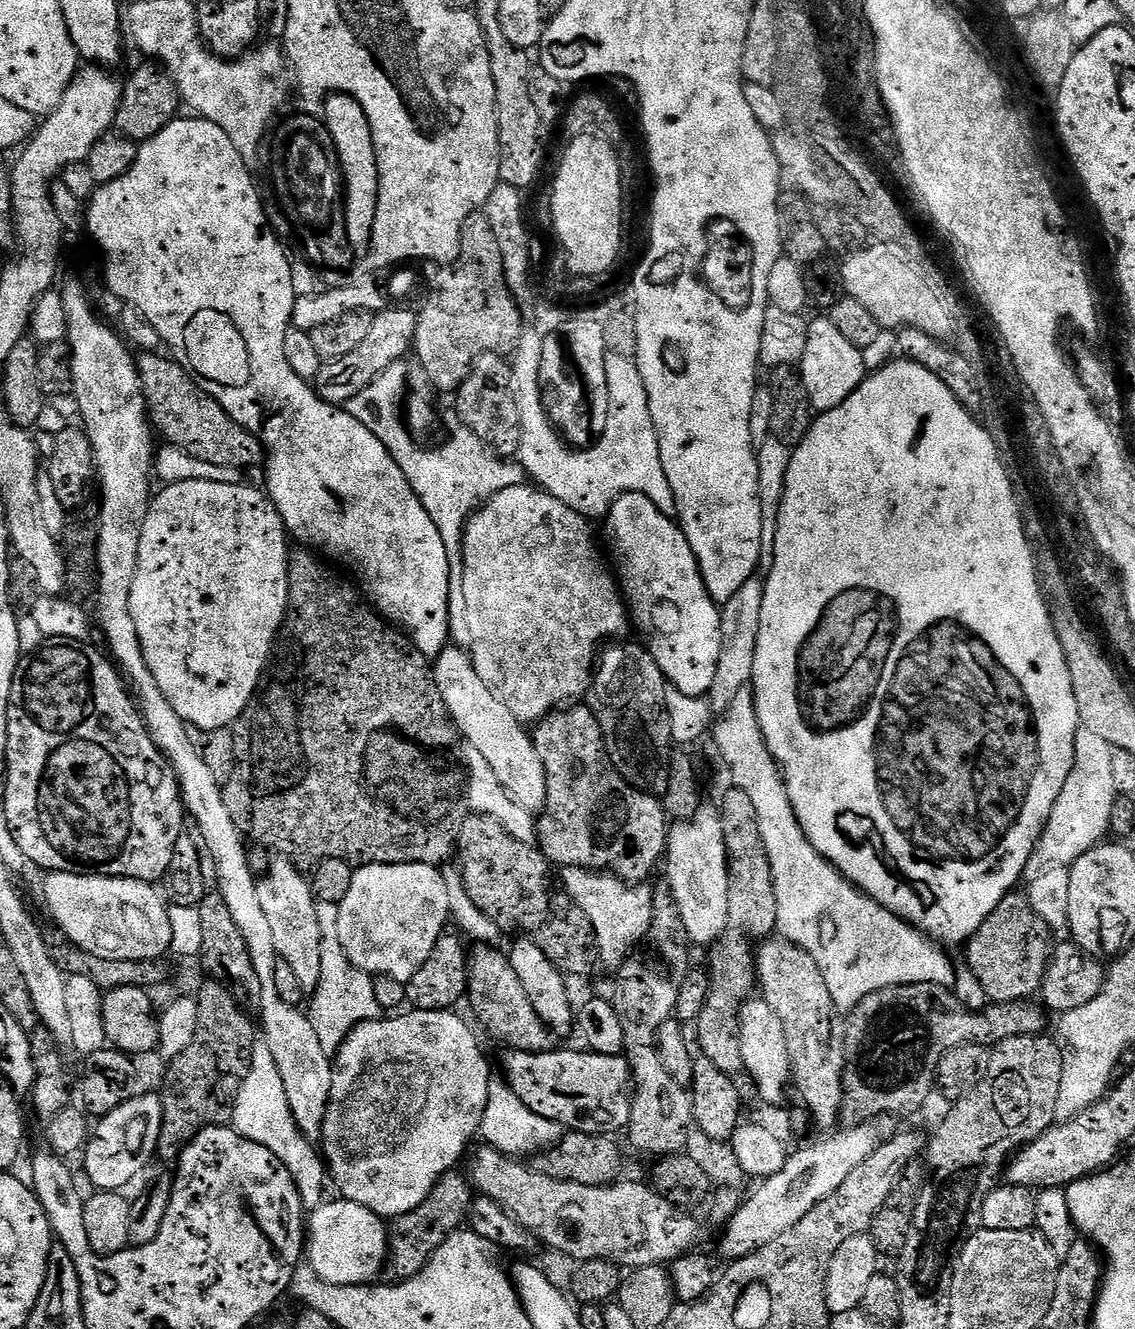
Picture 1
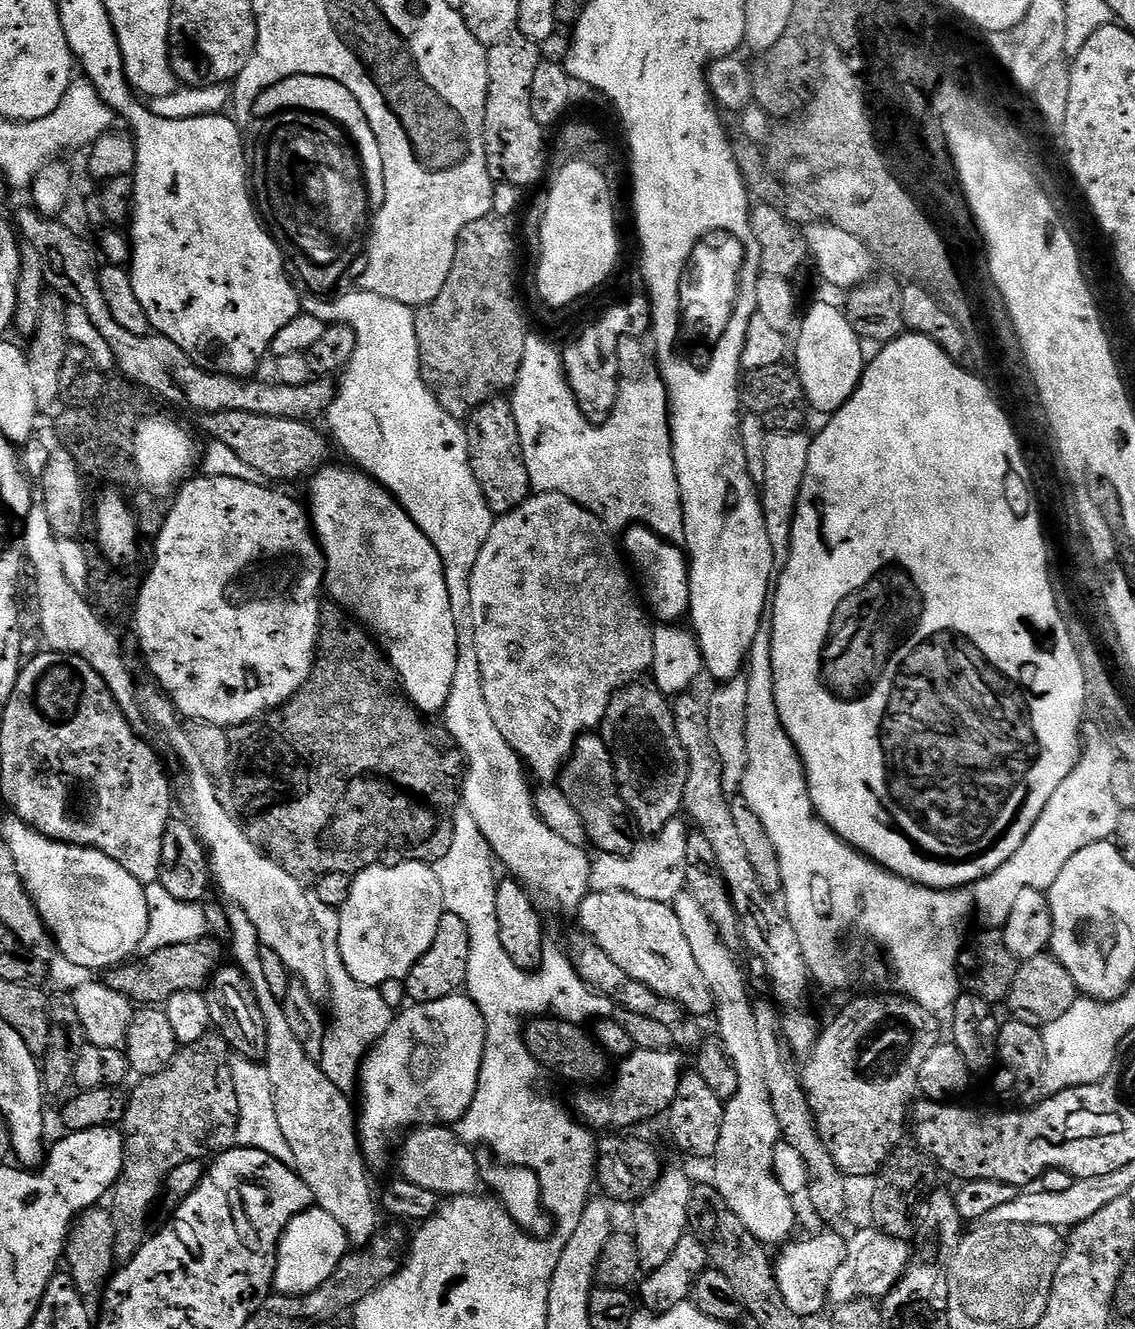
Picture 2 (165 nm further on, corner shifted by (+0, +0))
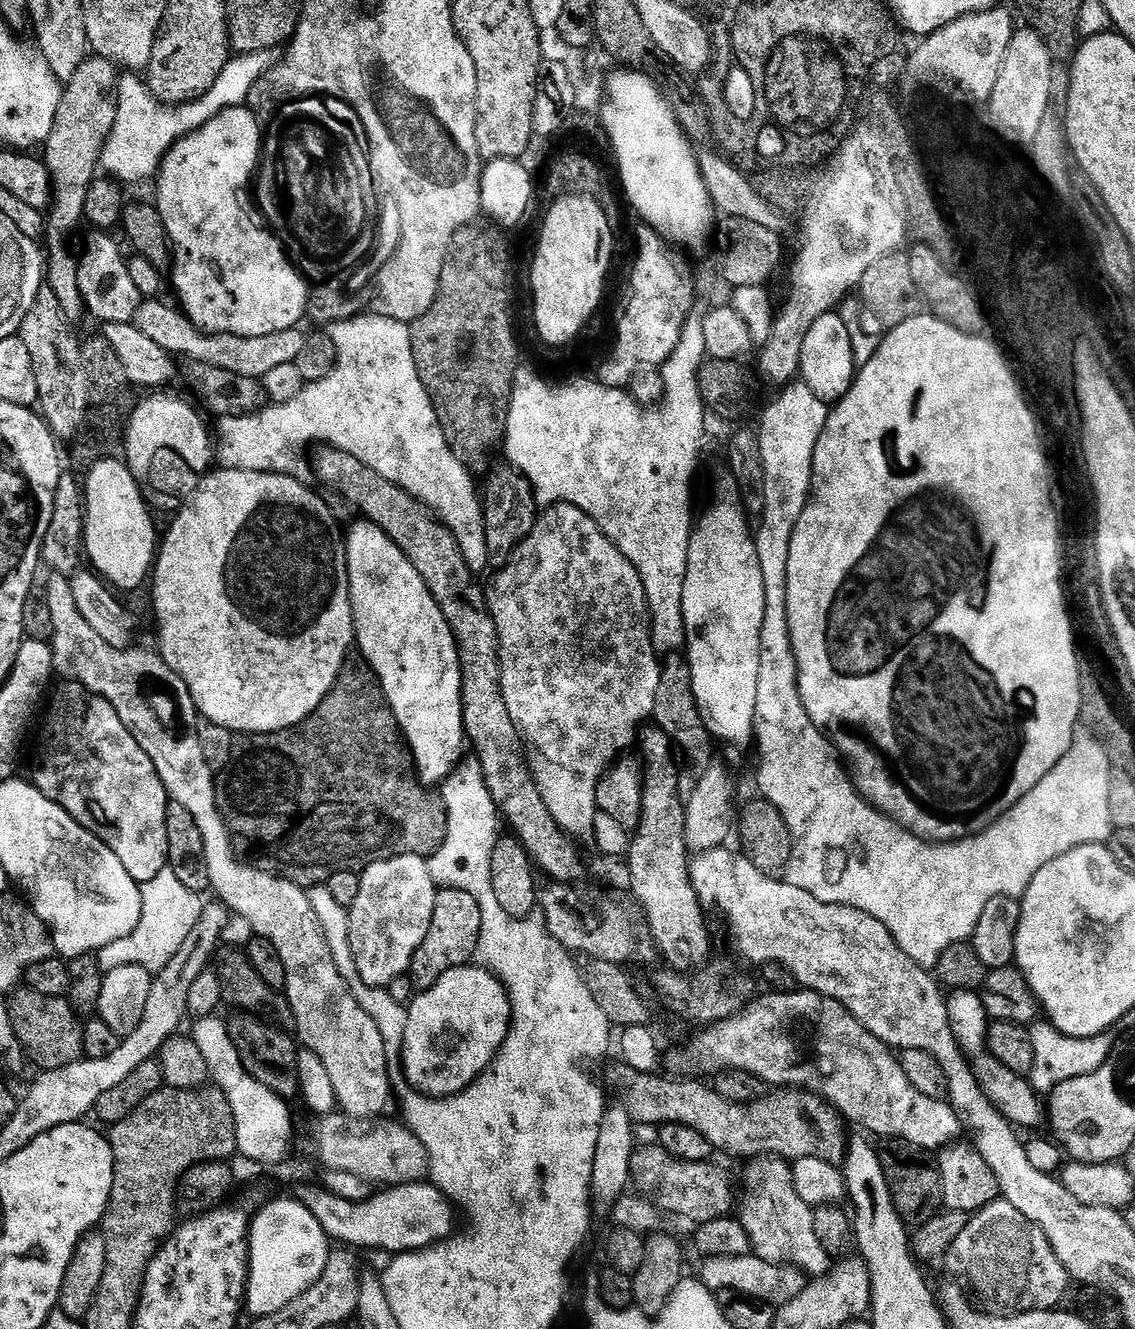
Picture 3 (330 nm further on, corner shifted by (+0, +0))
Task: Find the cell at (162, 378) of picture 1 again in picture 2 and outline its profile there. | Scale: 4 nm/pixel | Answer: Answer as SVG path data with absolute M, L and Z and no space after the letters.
M242 410L208 412L205 417L204 432L208 438L226 442L226 446L230 446L230 450L234 450L242 462L266 474L269 482L296 480L299 476L311 477L329 459L329 437L307 420L270 418L266 414L250 414Z

